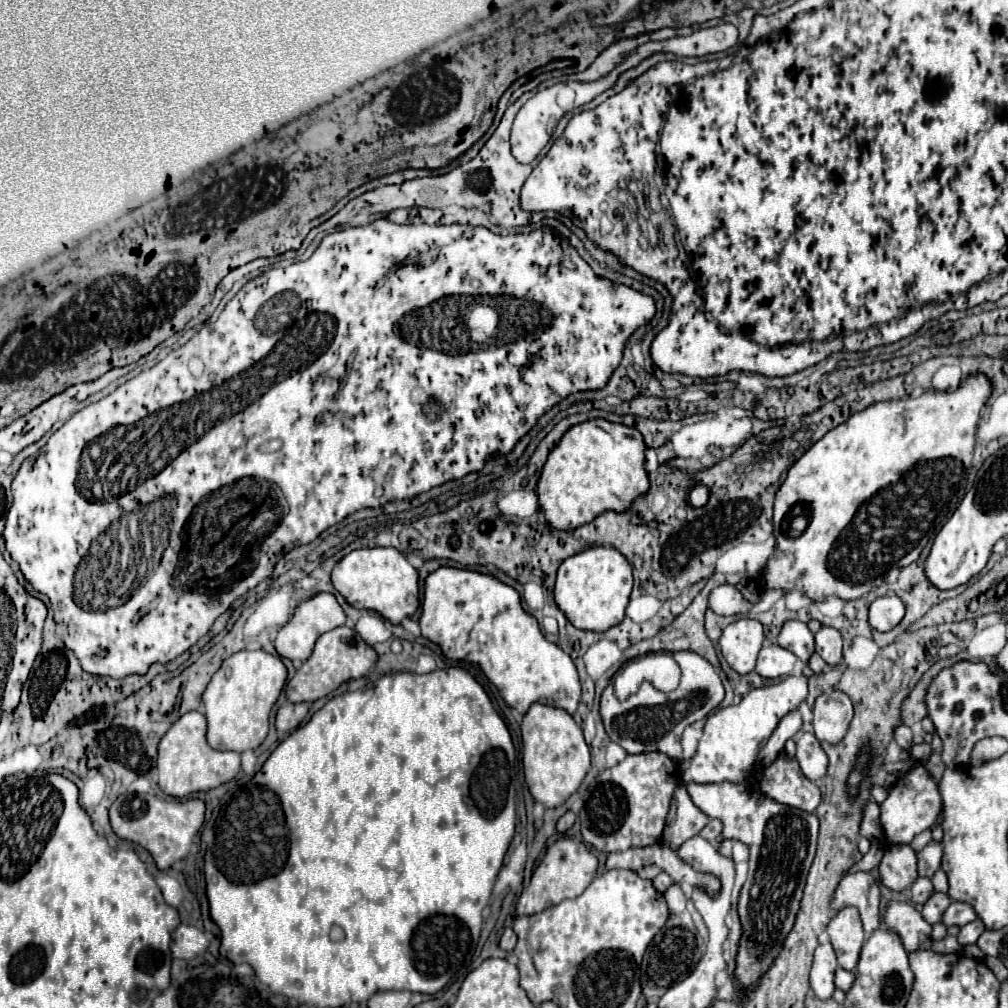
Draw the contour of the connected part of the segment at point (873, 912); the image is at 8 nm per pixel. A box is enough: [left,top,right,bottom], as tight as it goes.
[831,871,881,939]

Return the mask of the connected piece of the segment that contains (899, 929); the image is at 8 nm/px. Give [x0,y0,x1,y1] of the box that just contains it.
[883,899,931,951]

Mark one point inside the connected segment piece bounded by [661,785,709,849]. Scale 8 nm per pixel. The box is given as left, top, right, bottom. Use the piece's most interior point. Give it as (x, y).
(687, 821)

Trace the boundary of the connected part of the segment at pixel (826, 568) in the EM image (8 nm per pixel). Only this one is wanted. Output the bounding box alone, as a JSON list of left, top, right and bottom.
[763,373,991,601]

